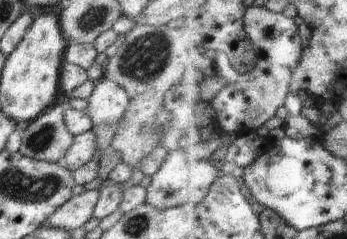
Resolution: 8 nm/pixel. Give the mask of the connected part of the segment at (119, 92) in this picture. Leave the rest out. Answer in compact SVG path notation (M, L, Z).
M102 77L94 82L94 91L88 98L85 112L92 118L93 126L100 124L104 126L104 124L114 124L123 118L132 103L124 88Z

